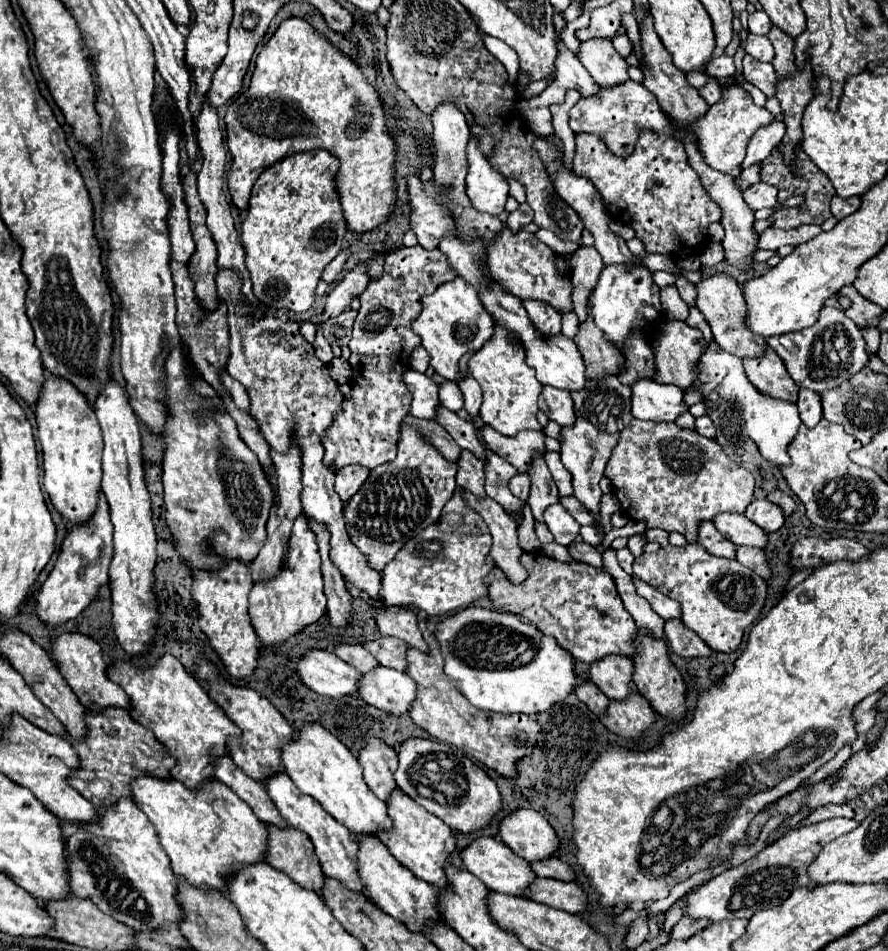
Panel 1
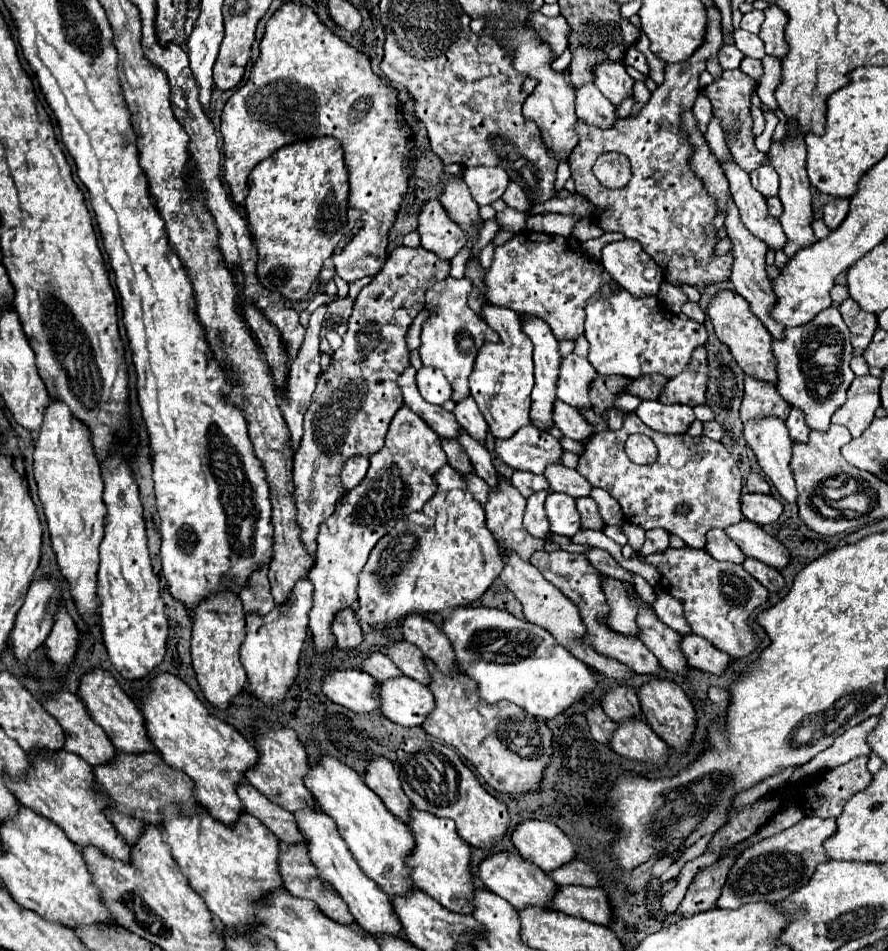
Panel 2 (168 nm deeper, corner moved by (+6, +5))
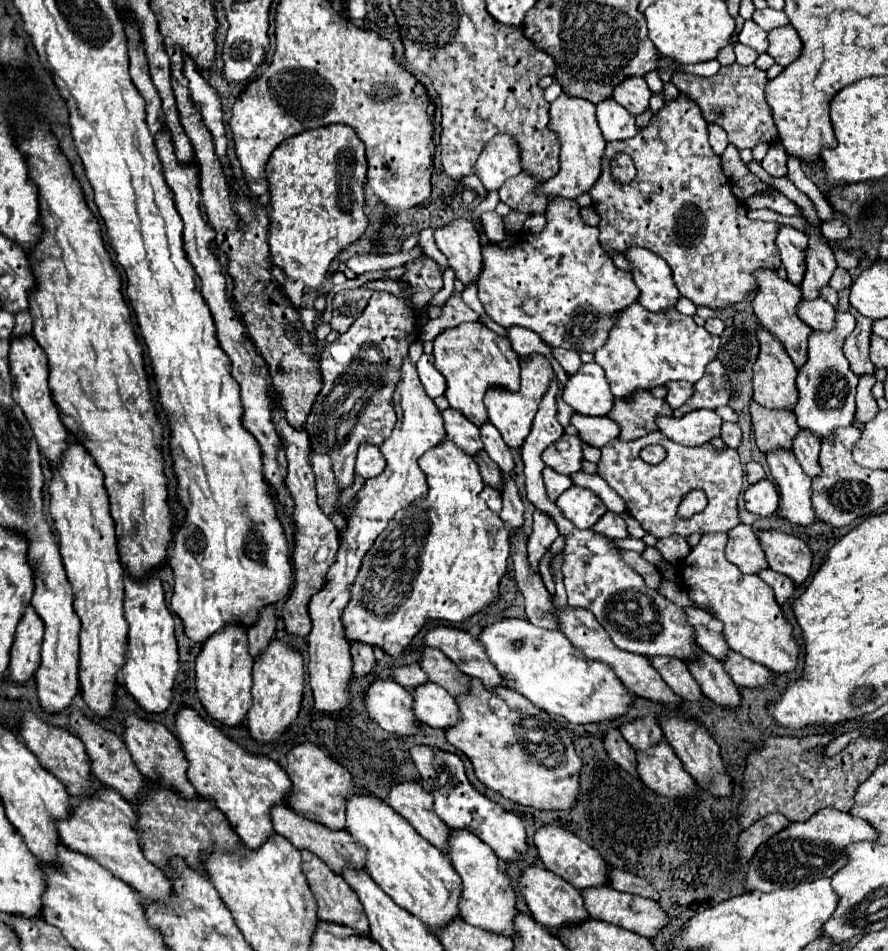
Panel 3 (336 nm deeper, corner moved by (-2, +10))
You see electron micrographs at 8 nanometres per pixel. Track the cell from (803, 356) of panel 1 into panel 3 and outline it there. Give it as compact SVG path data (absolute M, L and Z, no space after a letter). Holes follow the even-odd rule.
M838 311L834 331L830 331L830 333L814 331L812 333L812 337L808 341L808 361L798 371L796 387L800 393L800 399L794 409L794 415L796 415L798 427L810 431L820 441L832 441L832 435L838 427L852 425L852 421L854 421L854 411L856 411L854 395L856 395L858 377L854 377L854 373L850 373L850 365L848 365L842 349L834 349L834 339L842 343L846 339L846 335L850 335L854 331L854 327L856 327L854 315Z

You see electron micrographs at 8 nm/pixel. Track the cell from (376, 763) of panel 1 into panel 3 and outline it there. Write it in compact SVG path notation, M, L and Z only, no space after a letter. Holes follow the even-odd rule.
M414 781L394 785L390 791L388 805L400 813L428 843L438 847L442 853L450 851L450 827L434 813L434 797Z

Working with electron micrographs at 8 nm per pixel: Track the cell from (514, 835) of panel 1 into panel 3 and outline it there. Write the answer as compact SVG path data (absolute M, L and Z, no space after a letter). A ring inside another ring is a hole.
M548 825L548 827L542 827L536 831L534 843L536 843L538 855L540 855L540 861L544 863L544 867L548 871L556 873L558 877L566 879L578 891L608 885L610 877L608 877L608 863L604 861L604 857L596 849L586 845L582 839L574 837L570 831L558 827L558 825Z

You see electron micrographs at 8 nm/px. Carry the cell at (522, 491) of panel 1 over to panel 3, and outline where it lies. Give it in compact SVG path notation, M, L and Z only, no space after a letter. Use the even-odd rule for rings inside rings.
M546 467L546 469L542 471L542 475L544 475L544 483L546 483L548 497L550 497L552 501L556 501L556 499L566 491L566 489L570 489L570 487L574 485L570 477L560 475L560 473L556 473L556 471L550 469L550 467Z

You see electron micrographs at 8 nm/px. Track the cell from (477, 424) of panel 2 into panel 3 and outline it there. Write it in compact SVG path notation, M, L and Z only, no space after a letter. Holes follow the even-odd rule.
M488 421L486 425L482 425L480 433L482 433L484 451L490 455L490 459L492 459L504 473L510 473L510 471L514 469L512 451L510 451L510 449L506 447L506 443L502 441L502 435L498 433L498 429Z

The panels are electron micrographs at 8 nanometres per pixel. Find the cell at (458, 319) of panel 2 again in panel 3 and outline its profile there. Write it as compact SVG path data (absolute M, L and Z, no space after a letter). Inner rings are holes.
M462 323L454 329L446 329L440 337L434 339L434 367L446 379L444 397L452 409L462 411L476 427L482 427L488 421L484 395L488 389L506 389L518 391L520 387L520 359L514 353L510 339L496 335L480 323Z

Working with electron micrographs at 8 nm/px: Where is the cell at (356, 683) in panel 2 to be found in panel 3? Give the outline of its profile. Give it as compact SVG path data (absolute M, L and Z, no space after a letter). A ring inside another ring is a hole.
M380 679L372 683L366 693L366 709L370 717L382 729L400 737L414 735L420 725L412 705L412 693L392 679Z

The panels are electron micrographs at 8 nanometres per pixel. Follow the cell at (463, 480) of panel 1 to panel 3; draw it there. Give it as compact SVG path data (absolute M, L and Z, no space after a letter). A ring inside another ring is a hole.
M484 487L484 491L480 493L480 497L486 501L486 505L488 505L494 513L498 513L498 511L502 509L502 497L500 497L500 493L498 493L496 489Z

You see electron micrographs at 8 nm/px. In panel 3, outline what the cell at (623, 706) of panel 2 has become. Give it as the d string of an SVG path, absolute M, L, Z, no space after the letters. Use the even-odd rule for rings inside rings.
M648 715L642 721L634 721L634 723L626 723L620 727L622 737L628 741L628 745L638 753L638 751L646 751L654 745L658 745L664 737L660 725L656 723L656 719L652 715Z

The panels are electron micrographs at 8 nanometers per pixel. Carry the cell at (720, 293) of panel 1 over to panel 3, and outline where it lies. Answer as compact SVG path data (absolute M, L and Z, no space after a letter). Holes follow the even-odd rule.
M758 329L758 341L760 341L760 355L754 363L754 401L768 409L794 409L798 401L798 389L796 389L796 367L790 361L788 353L782 349L782 343L776 337L770 337L766 329Z

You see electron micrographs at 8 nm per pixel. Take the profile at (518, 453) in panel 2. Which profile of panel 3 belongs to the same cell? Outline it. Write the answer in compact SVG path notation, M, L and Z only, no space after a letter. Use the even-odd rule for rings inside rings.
M562 435L546 453L542 453L544 463L562 475L572 475L582 471L582 439L574 435Z

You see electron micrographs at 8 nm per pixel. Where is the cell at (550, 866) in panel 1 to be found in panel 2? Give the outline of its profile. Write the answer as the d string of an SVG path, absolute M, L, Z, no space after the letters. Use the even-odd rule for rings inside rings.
M572 860L566 866L560 866L552 872L548 872L548 876L558 884L558 886L566 886L566 884L578 884L578 886L598 886L598 876L594 874L594 870L590 866L586 866L580 860Z

